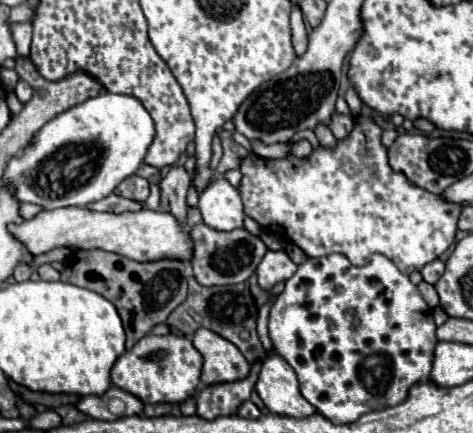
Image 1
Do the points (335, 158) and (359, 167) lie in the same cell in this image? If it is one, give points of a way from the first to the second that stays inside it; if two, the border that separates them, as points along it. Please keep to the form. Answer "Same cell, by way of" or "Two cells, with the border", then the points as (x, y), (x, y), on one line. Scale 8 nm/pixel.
Same cell, by way of (346, 152)

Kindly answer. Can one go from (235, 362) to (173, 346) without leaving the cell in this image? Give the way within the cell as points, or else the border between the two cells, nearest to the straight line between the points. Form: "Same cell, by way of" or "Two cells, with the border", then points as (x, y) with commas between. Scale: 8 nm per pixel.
Two cells, with the border (192, 338), (193, 347), (195, 347), (195, 349), (199, 351), (202, 357), (202, 369), (200, 376), (201, 385)

